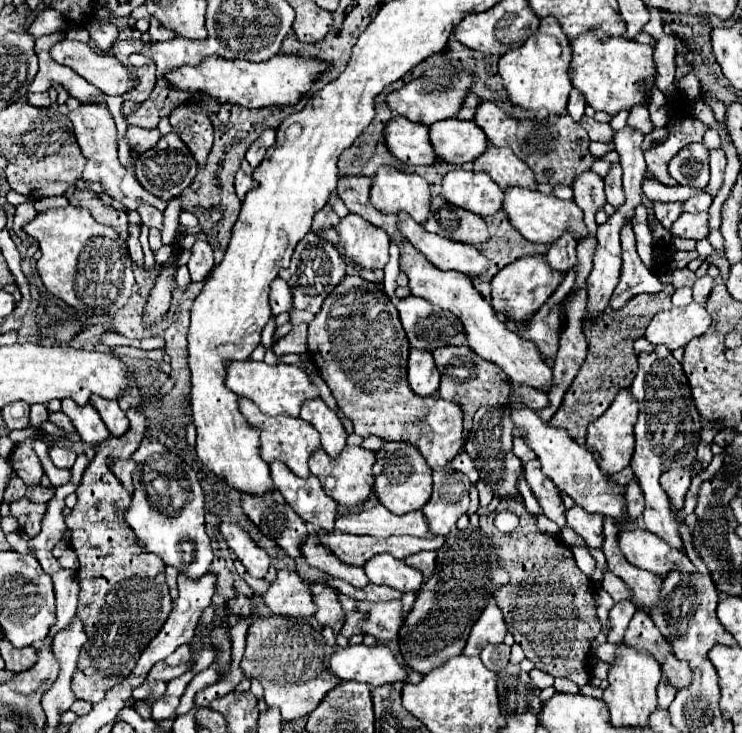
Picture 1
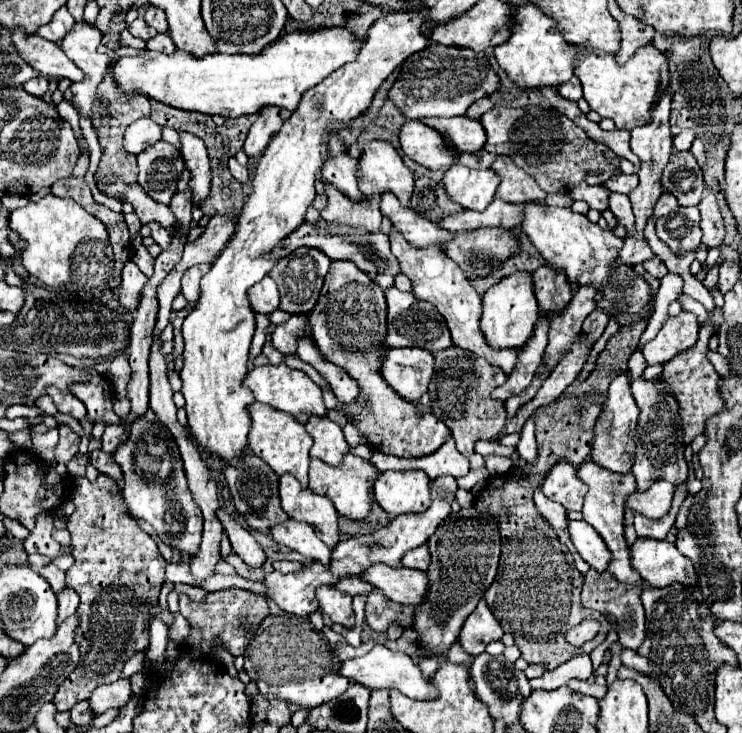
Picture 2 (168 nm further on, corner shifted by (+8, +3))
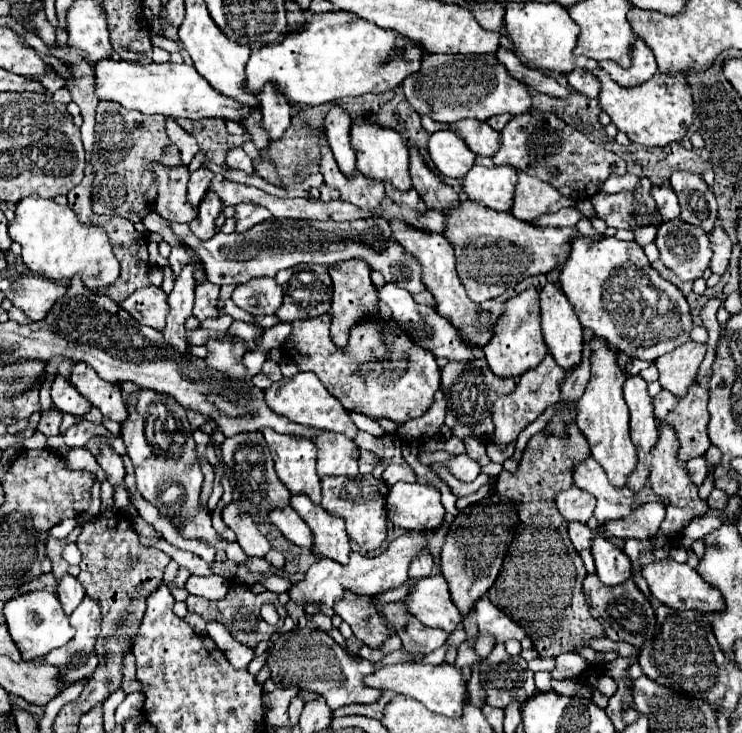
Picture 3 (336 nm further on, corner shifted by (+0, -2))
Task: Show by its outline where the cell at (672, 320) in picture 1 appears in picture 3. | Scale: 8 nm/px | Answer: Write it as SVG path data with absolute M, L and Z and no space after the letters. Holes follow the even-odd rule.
M690 339L688 343L676 347L674 351L658 357L654 365L660 371L660 383L664 389L672 391L674 395L686 393L690 383L696 377L696 371L704 359L706 353L706 343L698 343Z

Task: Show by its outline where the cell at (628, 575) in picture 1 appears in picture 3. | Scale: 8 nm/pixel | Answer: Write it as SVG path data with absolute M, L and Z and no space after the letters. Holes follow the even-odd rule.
M592 457L574 467L574 485L596 497L598 503L594 517L598 519L600 527L604 527L606 521L626 517L626 513L630 513L638 505L648 503L650 497L658 499L650 485L644 485L640 491L632 491L628 487L614 487L608 481L602 465L598 465Z

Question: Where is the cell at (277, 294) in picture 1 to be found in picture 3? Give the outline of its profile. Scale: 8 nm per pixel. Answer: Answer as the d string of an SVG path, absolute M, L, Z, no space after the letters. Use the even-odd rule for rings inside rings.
M254 279L234 289L232 301L252 315L274 315L282 305L282 287L270 279Z

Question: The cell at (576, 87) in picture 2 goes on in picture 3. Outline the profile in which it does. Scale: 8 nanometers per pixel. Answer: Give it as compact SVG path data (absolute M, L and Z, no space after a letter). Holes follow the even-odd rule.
M578 69L578 71L574 71L574 73L568 73L568 75L566 75L566 81L568 81L568 85L570 85L576 93L580 93L580 95L584 95L584 97L588 97L588 99L596 99L598 93L600 93L598 79L596 79L590 71Z

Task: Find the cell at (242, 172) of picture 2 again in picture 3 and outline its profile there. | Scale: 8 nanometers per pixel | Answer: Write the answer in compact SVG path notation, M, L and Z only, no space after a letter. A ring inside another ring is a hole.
M242 147L228 151L228 155L226 155L226 165L228 165L230 169L238 169L238 171L244 171L244 173L248 173L248 175L254 173L252 159L246 155L246 151L244 151Z

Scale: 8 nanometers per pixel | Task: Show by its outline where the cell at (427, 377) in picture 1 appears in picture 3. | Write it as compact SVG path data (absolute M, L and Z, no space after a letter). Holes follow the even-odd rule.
M322 315L322 317L314 317L314 319L302 319L302 321L294 321L292 323L292 335L288 337L288 341L284 343L284 351L290 359L294 359L298 363L300 371L314 371L320 381L324 383L324 387L336 395L336 399L350 411L358 411L364 413L368 417L388 417L396 423L404 423L406 419L414 419L420 417L434 399L434 393L440 387L440 367L434 359L434 355L430 351L424 351L422 347L414 345L412 341L408 341L408 337L404 333L398 333L398 329L394 325L386 325L386 321L382 317L376 317L380 323L362 323L356 325L354 331L350 331L350 343L346 349L338 349L332 339L330 339L330 315ZM378 359L378 363L374 365L372 373L368 375L368 379L362 379L356 375L358 367L366 361L374 361Z

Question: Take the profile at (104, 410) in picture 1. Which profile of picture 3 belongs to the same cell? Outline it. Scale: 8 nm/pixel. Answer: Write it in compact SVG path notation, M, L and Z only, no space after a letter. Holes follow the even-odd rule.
M86 363L74 365L70 383L78 389L78 393L82 393L82 397L86 397L96 409L100 409L106 419L112 419L118 423L126 421L128 409L122 399L118 383L100 379L98 373L94 373L94 369Z

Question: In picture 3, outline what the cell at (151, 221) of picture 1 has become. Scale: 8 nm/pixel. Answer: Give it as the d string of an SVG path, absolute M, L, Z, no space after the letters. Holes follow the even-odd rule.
M172 247L168 261L170 261L170 267L174 271L174 277L178 277L178 273L182 271L182 265L186 265L186 261L190 261L190 255L184 247Z

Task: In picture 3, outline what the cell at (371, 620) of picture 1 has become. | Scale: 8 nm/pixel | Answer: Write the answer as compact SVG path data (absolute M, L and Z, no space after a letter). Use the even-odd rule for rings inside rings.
M386 603L382 607L382 617L388 625L394 627L396 635L402 639L404 649L408 653L432 653L434 649L442 647L448 633L442 629L432 629L422 625L412 613L402 609L402 603Z

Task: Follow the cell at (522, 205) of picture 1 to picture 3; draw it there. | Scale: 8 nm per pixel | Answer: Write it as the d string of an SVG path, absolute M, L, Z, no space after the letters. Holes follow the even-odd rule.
M578 235L570 241L570 255L560 269L560 285L570 305L578 313L582 327L594 331L598 337L604 337L608 343L616 345L618 351L628 353L630 357L654 361L662 353L684 345L690 339L692 315L690 305L686 303L682 291L670 281L662 279L646 259L642 247L634 241L620 241L616 237L586 237Z

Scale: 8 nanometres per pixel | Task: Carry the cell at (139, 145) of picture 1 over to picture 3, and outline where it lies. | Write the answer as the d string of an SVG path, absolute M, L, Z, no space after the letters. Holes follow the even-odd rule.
M172 119L166 121L166 135L168 139L180 149L180 155L182 155L182 161L184 165L190 165L190 161L194 159L194 155L198 153L198 143L194 141L194 137L190 137L180 125L176 125Z

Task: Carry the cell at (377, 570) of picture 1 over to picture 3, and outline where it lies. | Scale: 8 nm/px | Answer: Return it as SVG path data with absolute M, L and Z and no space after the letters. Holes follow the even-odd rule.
M442 575L418 579L402 603L408 613L428 627L440 627L446 633L452 633L460 623L460 613L450 601L448 583Z

